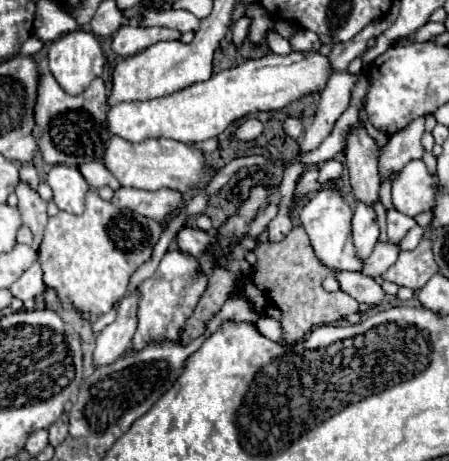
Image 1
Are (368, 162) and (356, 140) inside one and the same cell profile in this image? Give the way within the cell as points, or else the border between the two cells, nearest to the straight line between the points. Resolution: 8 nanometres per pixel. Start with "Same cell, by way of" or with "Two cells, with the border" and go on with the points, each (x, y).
Same cell, by way of (358, 150)

